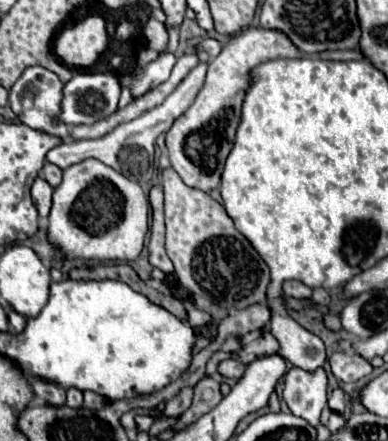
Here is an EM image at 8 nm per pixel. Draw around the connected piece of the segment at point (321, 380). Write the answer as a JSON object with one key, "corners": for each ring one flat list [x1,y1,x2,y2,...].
{"corners":[[292,367,284,375,282,395,294,415,318,425,320,413,326,407,326,389,328,377,322,367,318,367,316,371]]}

